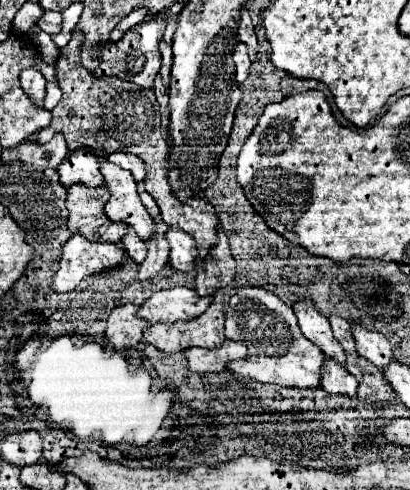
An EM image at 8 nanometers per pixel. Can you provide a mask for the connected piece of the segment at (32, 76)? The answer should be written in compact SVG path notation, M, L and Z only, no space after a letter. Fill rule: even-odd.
M25 68L21 72L19 80L21 80L21 88L25 90L25 94L29 94L29 98L33 98L33 102L37 102L37 106L43 106L45 84L47 84L43 74L37 68Z

